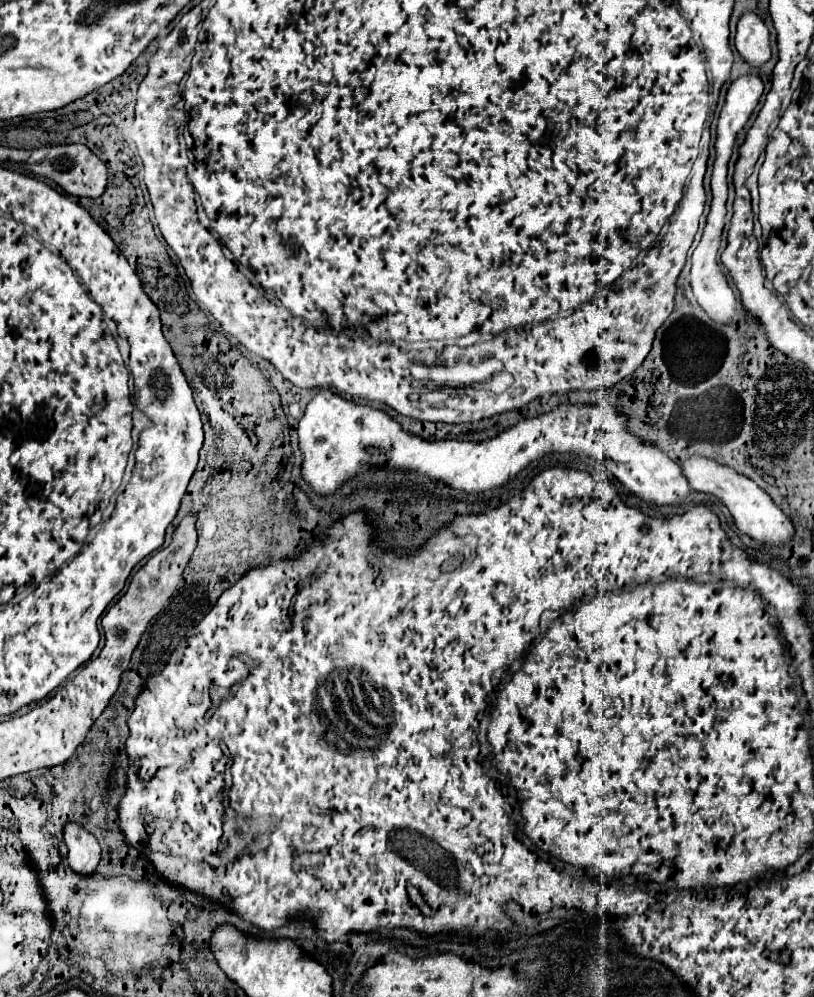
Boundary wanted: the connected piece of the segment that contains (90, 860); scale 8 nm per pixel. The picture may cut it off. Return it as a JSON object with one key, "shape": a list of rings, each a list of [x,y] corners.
{"shape":[[[64,824],[64,844],[68,848],[68,864],[74,872],[92,874],[96,870],[100,860],[100,844],[82,824]]]}

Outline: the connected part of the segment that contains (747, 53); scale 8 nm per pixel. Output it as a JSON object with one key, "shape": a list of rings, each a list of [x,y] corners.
{"shape":[[[752,12],[742,14],[736,28],[734,46],[750,66],[758,68],[770,60],[770,36],[766,24]]]}

